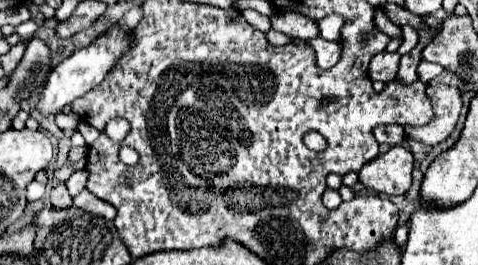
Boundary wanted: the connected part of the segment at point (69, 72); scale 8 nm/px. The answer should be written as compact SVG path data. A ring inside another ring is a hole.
M110 29L108 35L96 39L94 43L90 43L88 47L80 49L80 51L74 51L68 59L60 61L54 71L48 75L46 79L46 85L42 87L42 93L36 101L36 109L42 117L48 117L48 115L58 115L66 105L70 105L74 99L82 97L84 93L88 93L92 87L96 87L104 77L106 73L114 67L116 59L128 49L128 37L130 33L128 31L120 31L120 29Z

